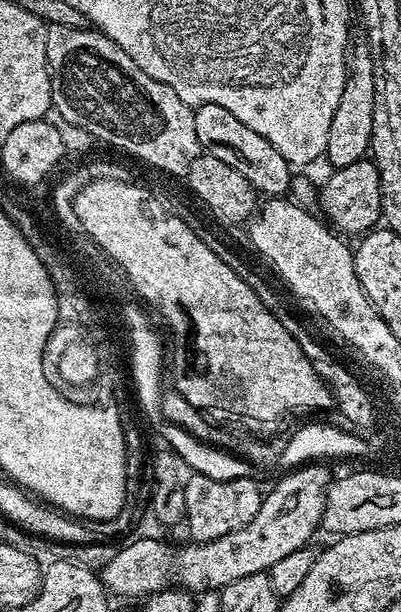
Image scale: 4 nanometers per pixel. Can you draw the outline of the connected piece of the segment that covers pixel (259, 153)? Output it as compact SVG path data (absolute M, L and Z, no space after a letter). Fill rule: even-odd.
M202 105L193 110L192 116L194 133L198 133L198 141L207 154L218 157L218 161L230 165L230 169L238 169L238 173L242 173L242 177L246 177L261 196L284 197L289 194L294 178L293 168L286 157L282 157L282 153L266 141L266 137L254 133L250 125L242 125L242 121L238 121L230 109L222 109L222 105Z

